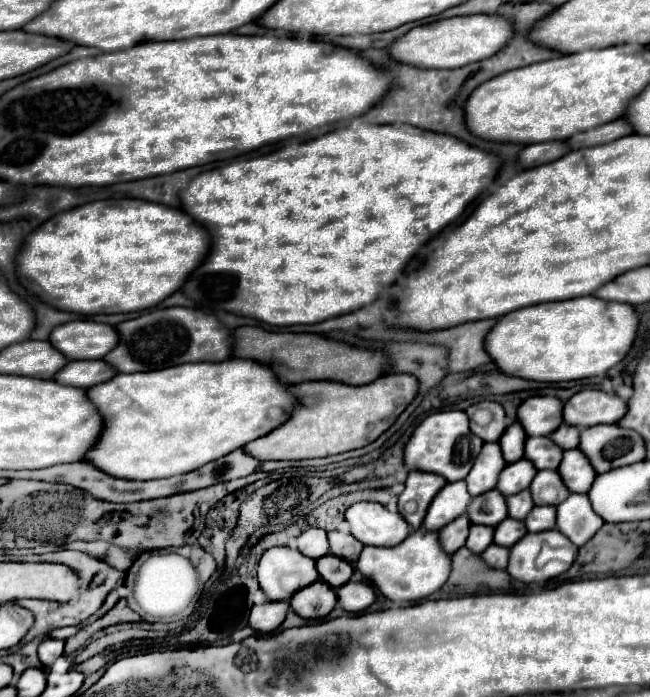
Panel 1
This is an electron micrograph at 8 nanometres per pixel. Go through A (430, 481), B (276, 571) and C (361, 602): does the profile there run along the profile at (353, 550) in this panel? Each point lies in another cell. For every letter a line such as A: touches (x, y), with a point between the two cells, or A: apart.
A: apart
B: apart
C: apart

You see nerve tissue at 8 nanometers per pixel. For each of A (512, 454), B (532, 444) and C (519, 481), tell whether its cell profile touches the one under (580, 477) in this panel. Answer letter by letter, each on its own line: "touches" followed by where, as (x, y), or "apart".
A: apart
B: touches (560, 460)
C: apart

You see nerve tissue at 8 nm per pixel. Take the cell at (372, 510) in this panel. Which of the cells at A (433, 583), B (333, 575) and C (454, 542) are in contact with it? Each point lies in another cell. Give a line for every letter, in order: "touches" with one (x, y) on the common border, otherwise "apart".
A: touches (388, 546)
B: apart
C: apart

